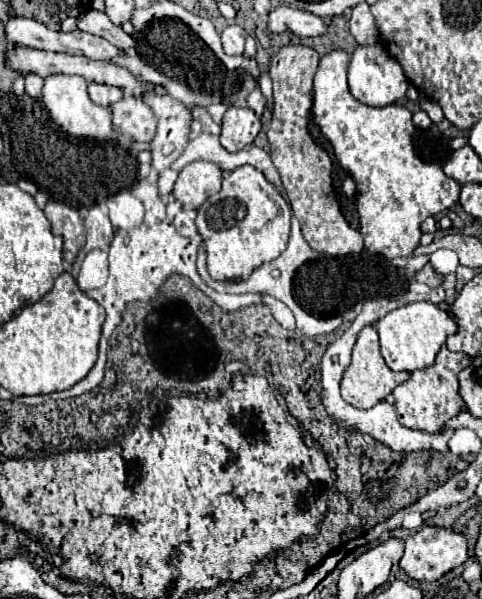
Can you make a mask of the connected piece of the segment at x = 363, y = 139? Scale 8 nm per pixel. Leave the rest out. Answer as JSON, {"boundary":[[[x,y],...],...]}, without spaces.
{"boundary":[[[333,50],[325,54],[319,62],[313,86],[313,120],[319,126],[321,134],[331,142],[335,156],[343,170],[347,170],[357,182],[357,212],[359,212],[359,230],[365,240],[365,248],[373,254],[381,254],[385,258],[407,258],[419,246],[415,242],[413,230],[421,230],[421,222],[427,216],[439,214],[443,210],[453,208],[459,202],[459,182],[449,180],[445,176],[441,164],[423,162],[413,146],[413,114],[401,104],[389,104],[383,108],[367,106],[355,100],[347,88],[347,62],[349,56],[343,50]]]}

